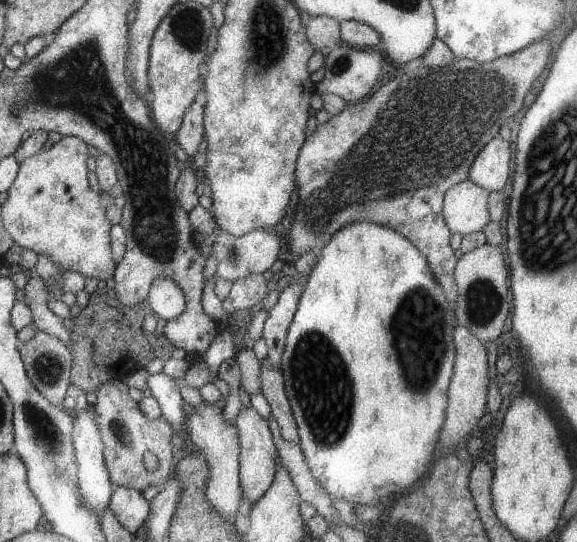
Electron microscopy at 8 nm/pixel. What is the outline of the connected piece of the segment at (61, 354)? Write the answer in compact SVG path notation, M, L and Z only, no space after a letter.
M37 331L33 337L23 343L19 350L26 377L32 385L53 405L61 407L62 399L70 392L69 371L72 365L72 353L58 338L43 331Z

